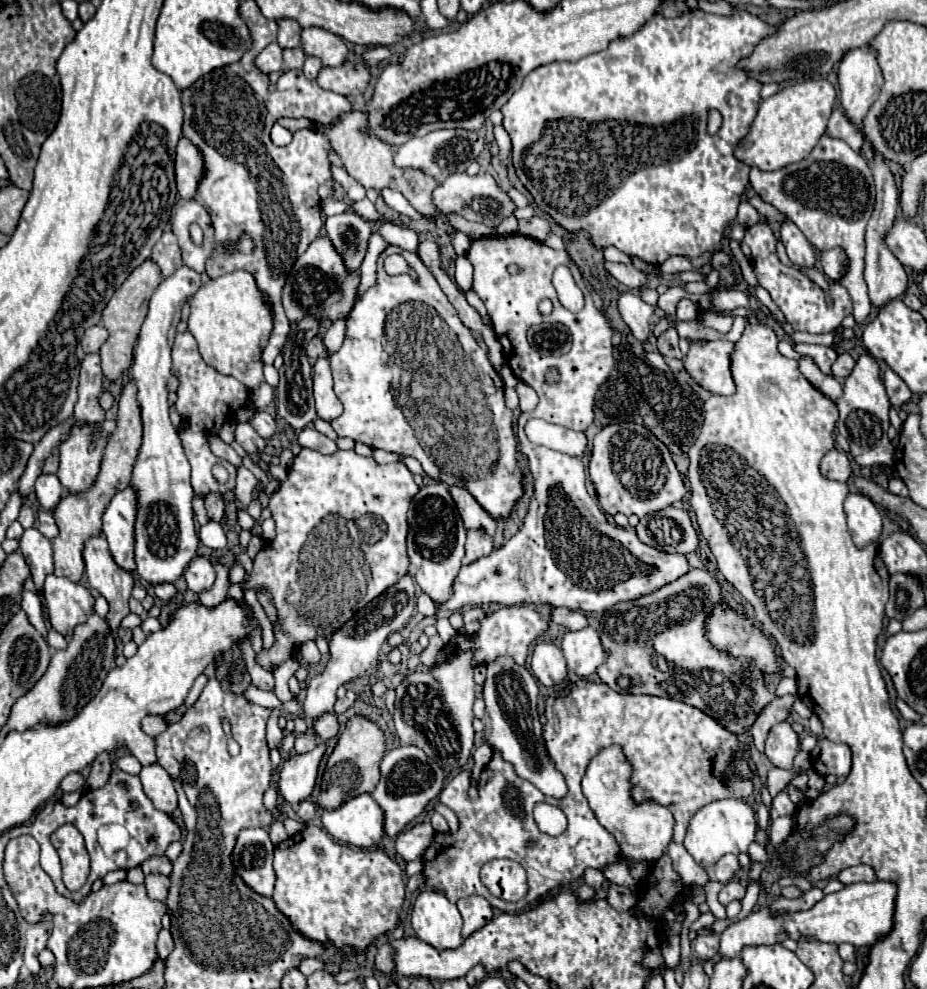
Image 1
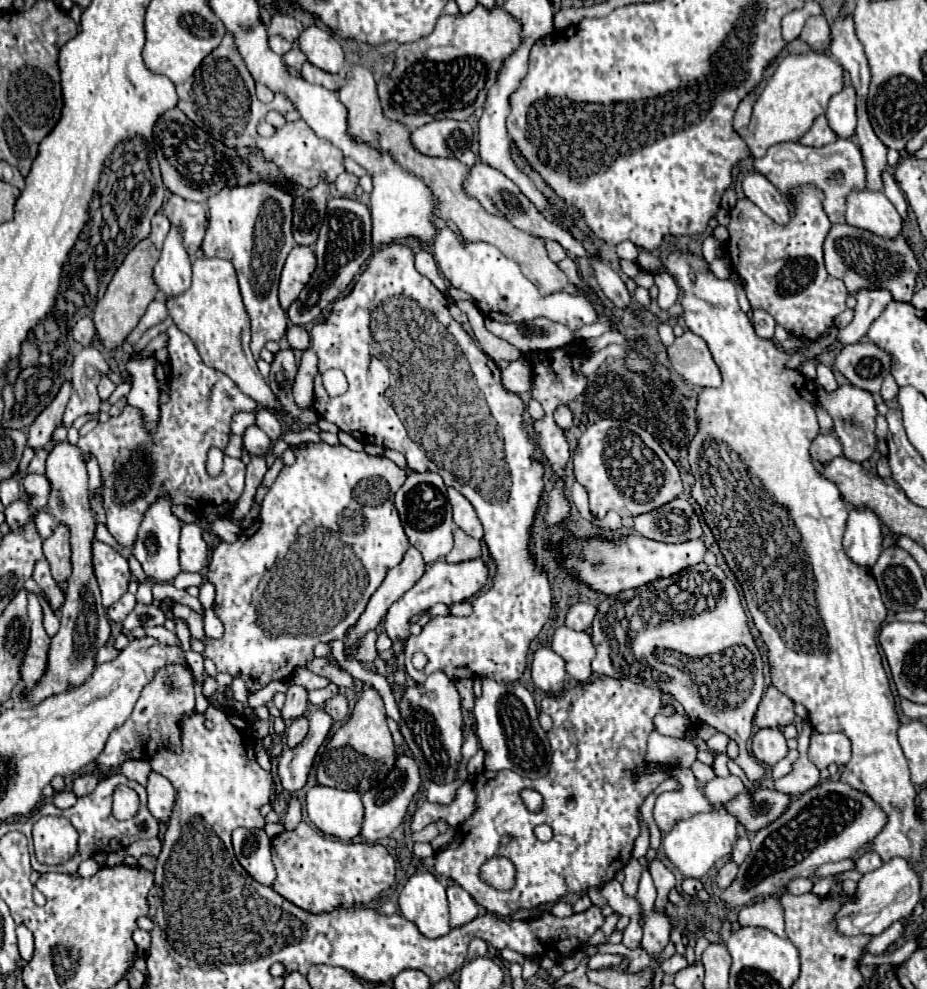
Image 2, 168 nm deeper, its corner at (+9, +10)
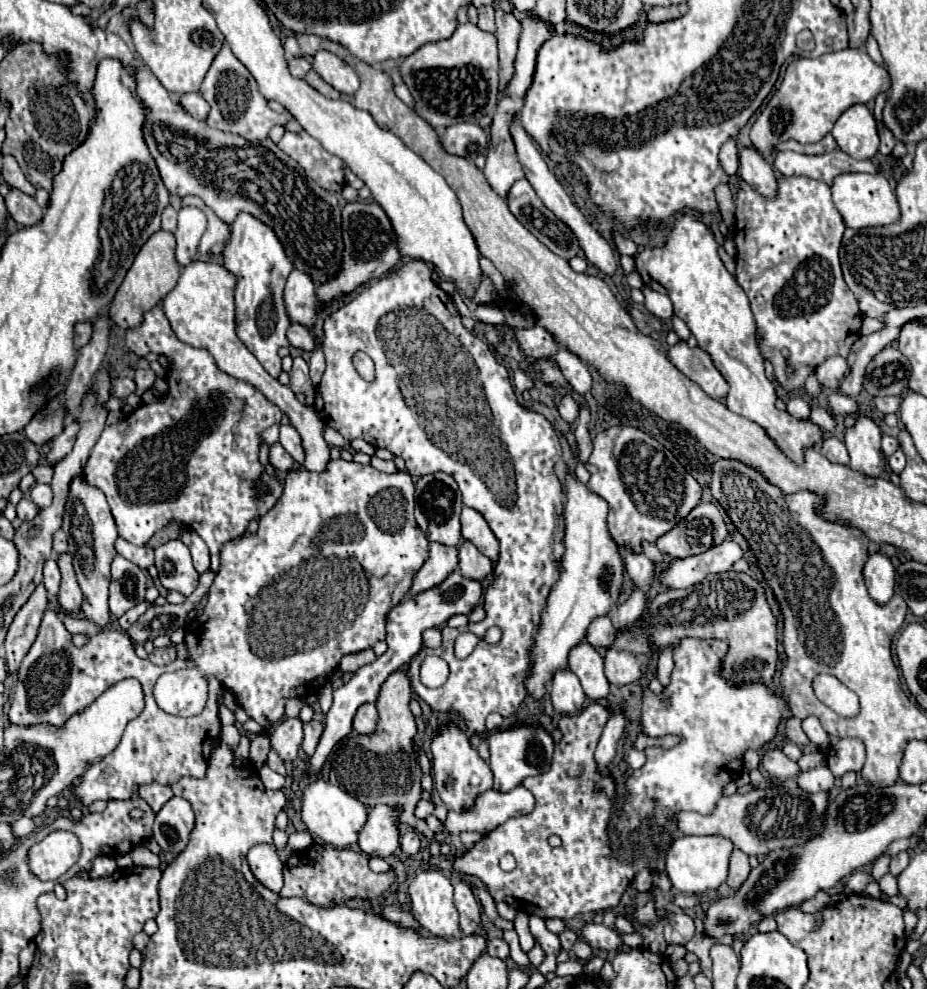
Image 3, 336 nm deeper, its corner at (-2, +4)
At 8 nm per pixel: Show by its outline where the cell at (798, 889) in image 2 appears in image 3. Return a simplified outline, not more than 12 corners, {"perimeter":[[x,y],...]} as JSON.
{"perimeter":[[818,892],[802,902],[800,910],[818,914],[830,906],[830,894]]}

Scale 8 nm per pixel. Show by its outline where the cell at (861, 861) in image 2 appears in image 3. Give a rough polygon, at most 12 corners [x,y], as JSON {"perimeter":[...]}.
{"perimeter":[[896,854],[890,862],[890,874],[898,874],[908,866],[910,854]]}

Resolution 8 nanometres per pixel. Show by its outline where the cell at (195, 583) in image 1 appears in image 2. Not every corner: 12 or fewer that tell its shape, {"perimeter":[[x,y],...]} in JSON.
{"perimeter":[[183,524],[179,544],[181,572],[207,566],[203,530]]}

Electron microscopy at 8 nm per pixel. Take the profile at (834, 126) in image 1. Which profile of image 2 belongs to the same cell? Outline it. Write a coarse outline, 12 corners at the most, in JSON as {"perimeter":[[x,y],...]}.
{"perimeter":[[825,116],[813,122],[799,142],[805,146],[825,146],[837,140]]}

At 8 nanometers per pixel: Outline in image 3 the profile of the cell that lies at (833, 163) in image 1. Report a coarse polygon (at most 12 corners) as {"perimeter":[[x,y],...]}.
{"perimeter":[[842,150],[820,156],[778,152],[782,176],[808,176],[832,184],[842,172],[876,172],[870,160]]}

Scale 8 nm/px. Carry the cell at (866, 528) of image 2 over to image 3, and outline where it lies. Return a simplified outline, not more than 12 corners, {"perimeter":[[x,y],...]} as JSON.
{"perimeter":[[880,552],[868,556],[870,598],[884,606],[894,596],[894,566]]}

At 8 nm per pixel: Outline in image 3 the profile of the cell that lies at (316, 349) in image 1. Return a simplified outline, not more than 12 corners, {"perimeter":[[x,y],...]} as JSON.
{"perimeter":[[290,324],[286,334],[290,346],[312,352],[314,338],[300,324]]}

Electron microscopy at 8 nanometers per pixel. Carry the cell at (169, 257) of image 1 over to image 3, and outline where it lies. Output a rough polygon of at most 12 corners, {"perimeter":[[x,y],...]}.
{"perimeter":[[170,204],[162,214],[162,228],[176,230],[176,210]]}

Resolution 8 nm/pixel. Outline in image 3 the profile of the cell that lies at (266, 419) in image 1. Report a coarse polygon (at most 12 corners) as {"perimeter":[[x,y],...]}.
{"perimeter":[[294,426],[280,428],[280,444],[298,462],[304,462],[302,438]]}

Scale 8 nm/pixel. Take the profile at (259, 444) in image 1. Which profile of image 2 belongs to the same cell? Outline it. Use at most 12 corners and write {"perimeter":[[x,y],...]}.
{"perimeter":[[249,426],[241,440],[253,456],[265,456],[271,448],[269,436]]}

